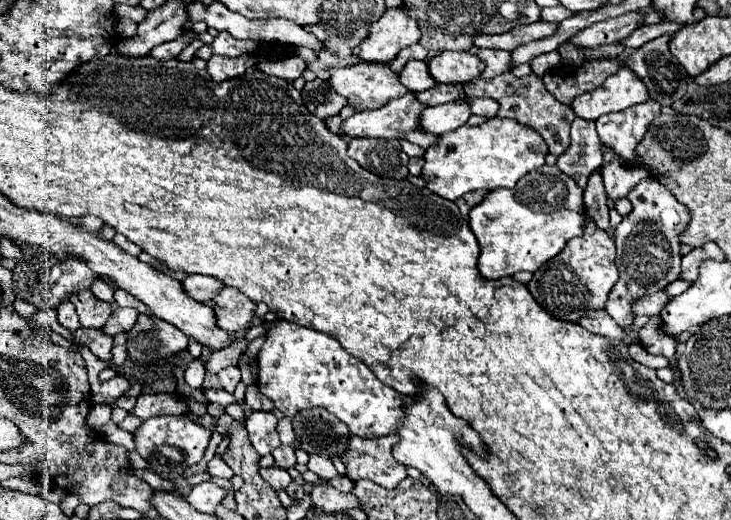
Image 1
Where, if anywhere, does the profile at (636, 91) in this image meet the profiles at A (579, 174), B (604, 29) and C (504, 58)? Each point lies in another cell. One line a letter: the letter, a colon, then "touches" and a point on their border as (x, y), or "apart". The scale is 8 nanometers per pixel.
A: touches (585, 118)
B: apart
C: apart

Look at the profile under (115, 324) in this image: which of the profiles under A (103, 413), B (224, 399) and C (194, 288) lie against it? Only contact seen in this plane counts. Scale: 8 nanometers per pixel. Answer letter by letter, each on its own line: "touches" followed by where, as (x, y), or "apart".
A: apart
B: apart
C: apart

